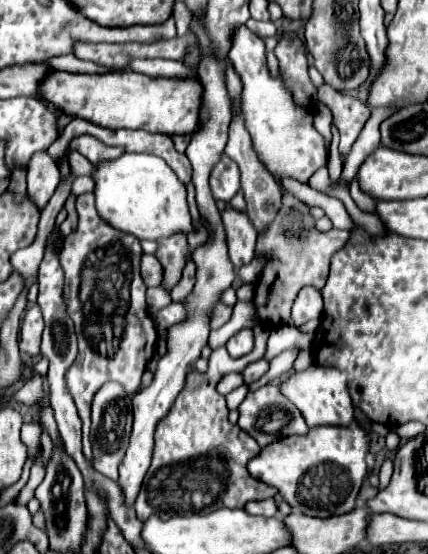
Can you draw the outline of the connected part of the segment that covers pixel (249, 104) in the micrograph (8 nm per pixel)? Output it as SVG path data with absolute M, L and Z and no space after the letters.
M240 25L236 33L232 33L232 51L228 51L234 69L240 73L244 91L242 91L242 111L246 129L252 135L254 151L270 173L276 177L290 175L302 183L310 179L310 175L326 165L326 149L324 137L312 127L312 111L304 111L296 107L292 95L284 89L282 79L272 79L266 67L264 43L258 35L254 35L246 25Z

